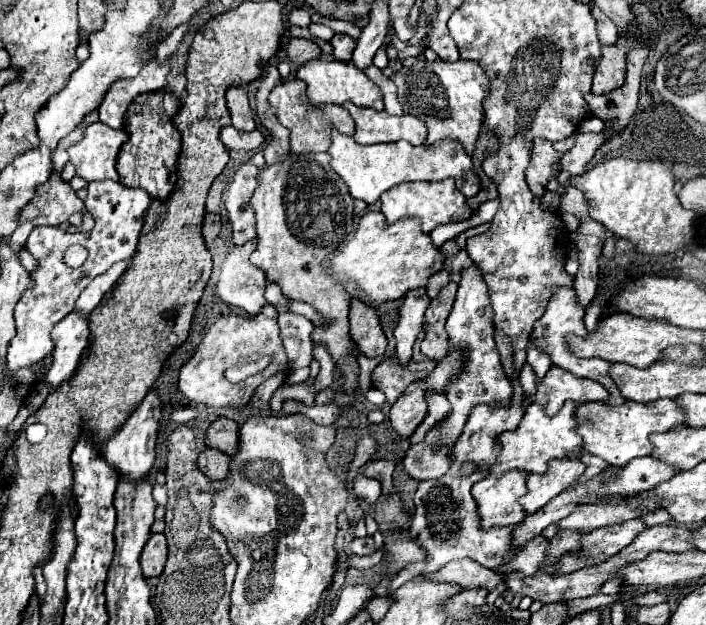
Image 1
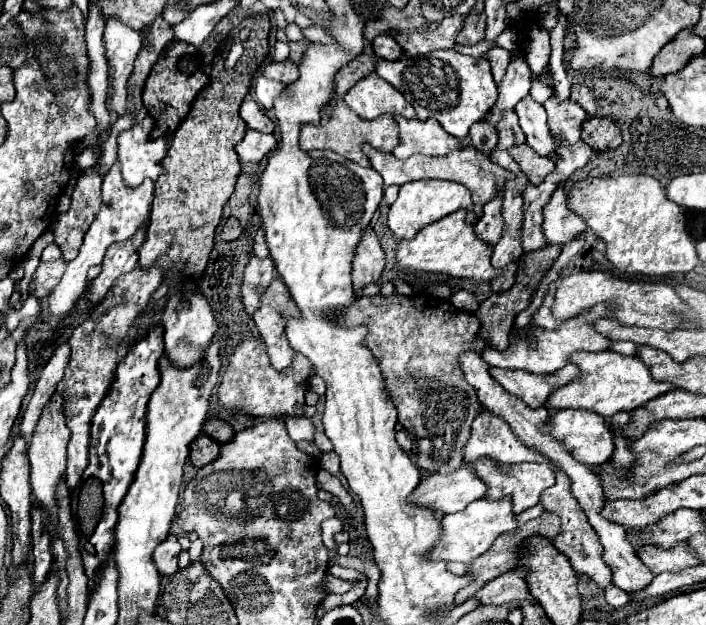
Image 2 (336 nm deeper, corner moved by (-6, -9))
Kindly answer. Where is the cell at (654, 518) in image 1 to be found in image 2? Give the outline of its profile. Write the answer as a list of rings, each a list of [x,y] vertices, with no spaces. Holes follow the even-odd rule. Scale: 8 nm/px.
[[[504,497],[504,499],[498,499],[498,501],[476,499],[464,511],[444,515],[440,525],[442,525],[442,537],[440,537],[440,543],[432,549],[430,557],[438,559],[438,561],[462,561],[462,563],[468,563],[468,561],[480,557],[484,551],[488,551],[488,547],[494,543],[494,539],[500,533],[514,531],[518,527],[518,521],[516,521],[516,515],[512,515],[510,499]]]

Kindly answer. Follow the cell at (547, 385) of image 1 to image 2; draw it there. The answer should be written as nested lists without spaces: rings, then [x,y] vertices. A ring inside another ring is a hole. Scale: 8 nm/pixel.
[[[568,363],[564,369],[548,373],[548,375],[534,375],[516,369],[498,369],[490,367],[490,375],[512,395],[520,397],[528,407],[542,407],[552,391],[570,383],[578,375],[578,367]]]

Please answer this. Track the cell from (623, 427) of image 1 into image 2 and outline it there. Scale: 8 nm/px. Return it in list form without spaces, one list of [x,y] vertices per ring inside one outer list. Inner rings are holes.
[[[564,409],[564,411],[556,411],[548,417],[548,423],[552,425],[550,435],[560,441],[566,451],[572,453],[572,457],[580,463],[584,463],[586,467],[598,467],[602,463],[606,463],[612,457],[614,451],[614,443],[612,443],[612,433],[604,421],[604,417],[592,413],[592,411],[584,411],[584,409]]]

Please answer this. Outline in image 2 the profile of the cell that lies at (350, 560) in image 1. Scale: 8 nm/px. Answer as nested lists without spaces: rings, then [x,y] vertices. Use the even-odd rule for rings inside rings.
[[[326,575],[326,579],[324,579],[324,591],[326,593],[336,593],[336,595],[342,595],[342,593],[346,593],[346,591],[350,591],[354,587],[354,583],[348,583],[348,581],[342,581],[342,579],[338,579],[338,577],[334,577],[334,575]]]

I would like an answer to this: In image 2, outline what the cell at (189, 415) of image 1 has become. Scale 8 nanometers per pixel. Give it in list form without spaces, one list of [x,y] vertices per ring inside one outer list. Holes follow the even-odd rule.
[[[284,417],[284,421],[286,421],[286,429],[294,441],[310,441],[310,443],[314,441],[316,427],[308,417],[296,417],[296,419]]]

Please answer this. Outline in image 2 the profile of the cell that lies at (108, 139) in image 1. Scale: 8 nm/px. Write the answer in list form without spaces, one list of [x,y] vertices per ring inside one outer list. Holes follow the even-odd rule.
[[[148,115],[142,123],[134,125],[118,137],[118,161],[122,165],[124,183],[130,183],[130,187],[140,185],[146,177],[156,181],[164,173],[162,159],[168,153],[170,139],[152,139],[150,133],[154,123],[156,119]]]

